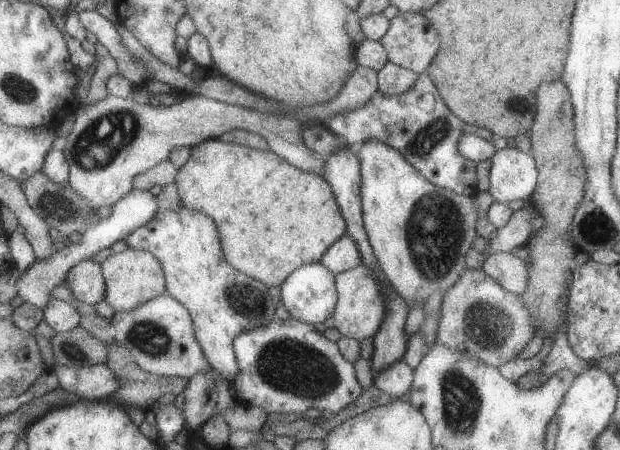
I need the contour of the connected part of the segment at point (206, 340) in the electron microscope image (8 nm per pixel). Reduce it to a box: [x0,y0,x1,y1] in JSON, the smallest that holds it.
[123,205,281,383]

